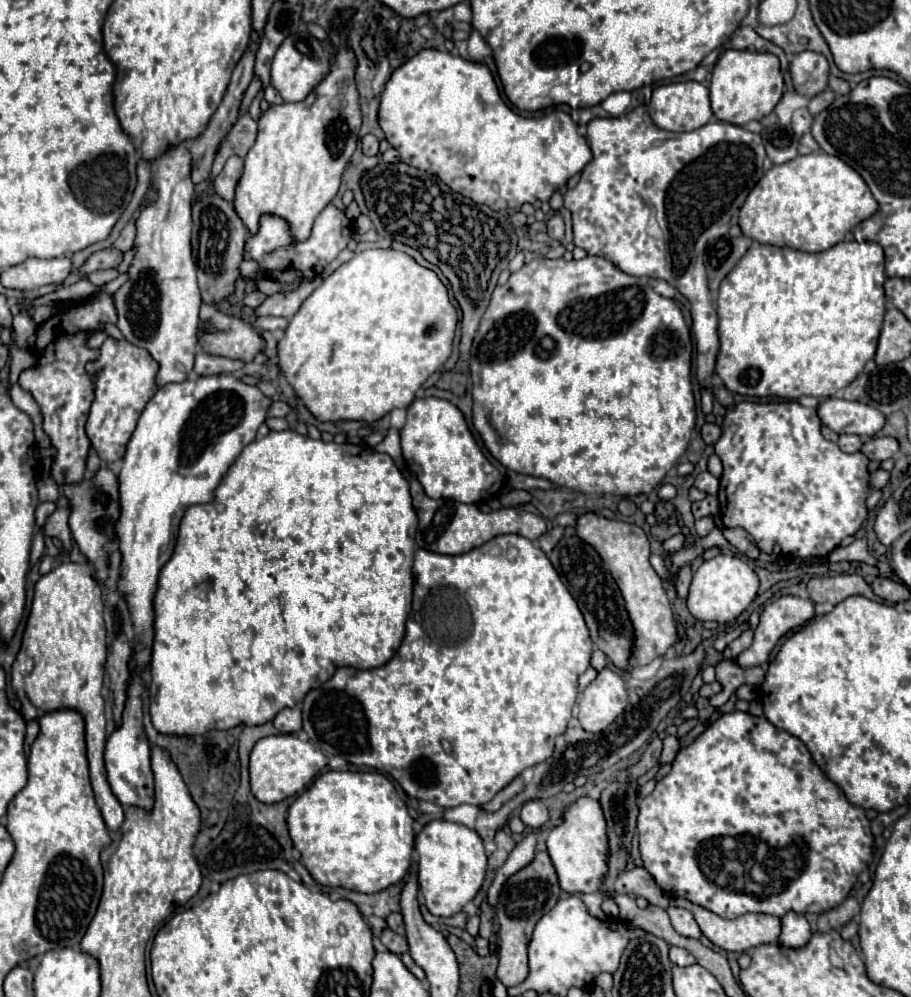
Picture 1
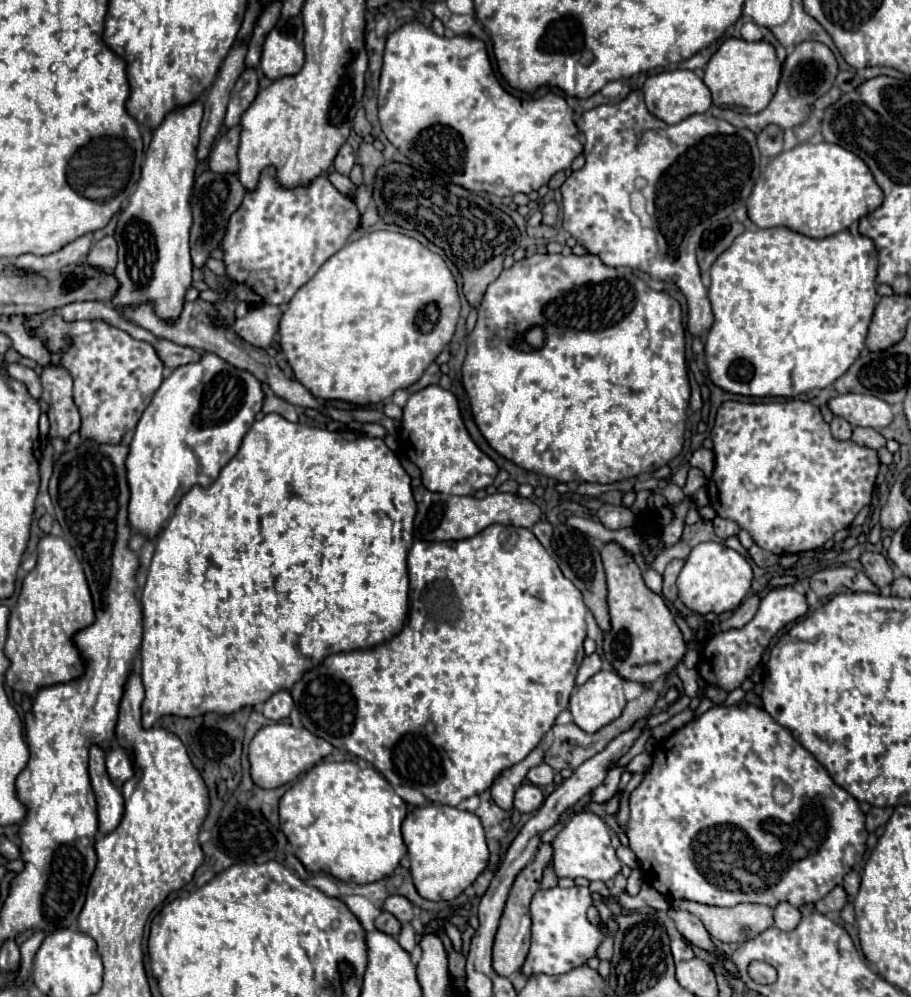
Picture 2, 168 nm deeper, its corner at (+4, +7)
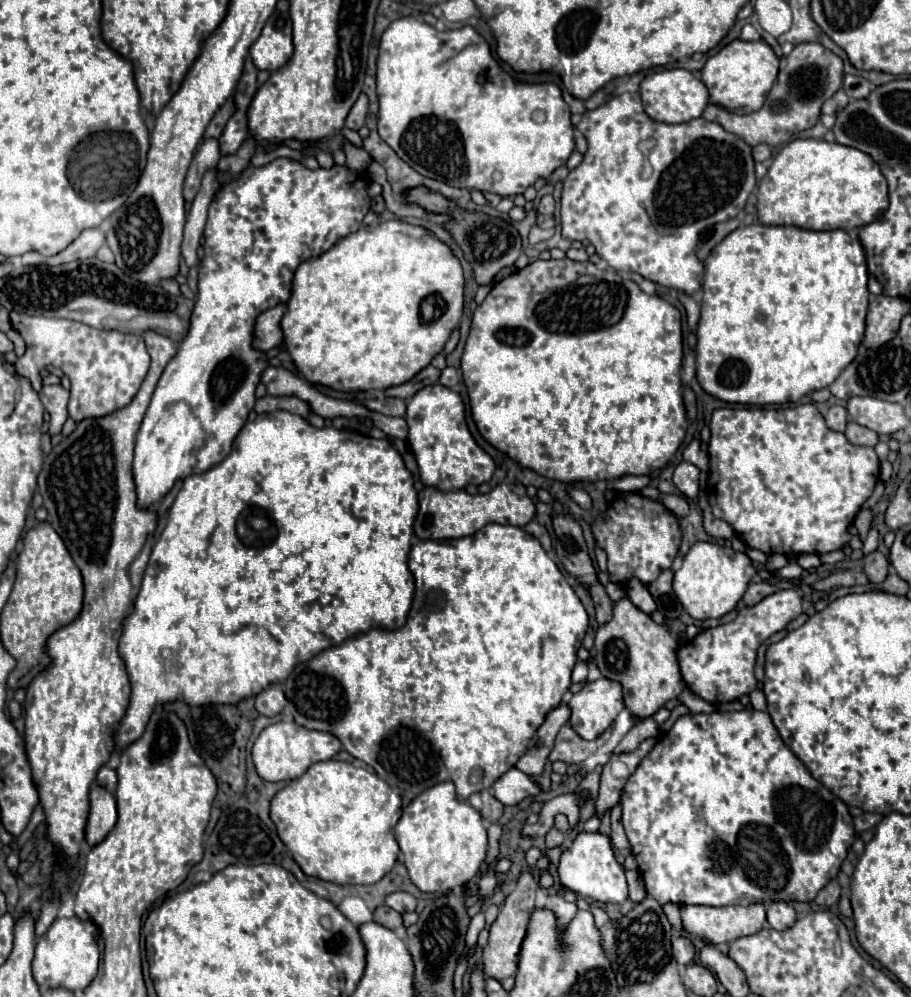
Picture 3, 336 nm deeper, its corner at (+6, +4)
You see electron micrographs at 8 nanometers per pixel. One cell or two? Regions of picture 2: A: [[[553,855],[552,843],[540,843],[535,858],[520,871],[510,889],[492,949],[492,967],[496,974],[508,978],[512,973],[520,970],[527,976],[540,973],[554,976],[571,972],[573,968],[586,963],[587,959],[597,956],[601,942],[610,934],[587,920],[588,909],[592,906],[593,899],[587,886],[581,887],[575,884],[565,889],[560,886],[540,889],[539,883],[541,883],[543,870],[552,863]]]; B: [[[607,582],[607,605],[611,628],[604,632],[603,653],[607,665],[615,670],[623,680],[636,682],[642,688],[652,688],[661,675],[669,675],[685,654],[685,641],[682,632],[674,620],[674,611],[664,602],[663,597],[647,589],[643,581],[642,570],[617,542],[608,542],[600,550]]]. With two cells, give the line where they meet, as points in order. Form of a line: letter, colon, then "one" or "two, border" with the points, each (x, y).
A: two, border (540, 889), (533, 895), (529, 903), (531, 934), (529, 948), (521, 965), (522, 969)
B: one

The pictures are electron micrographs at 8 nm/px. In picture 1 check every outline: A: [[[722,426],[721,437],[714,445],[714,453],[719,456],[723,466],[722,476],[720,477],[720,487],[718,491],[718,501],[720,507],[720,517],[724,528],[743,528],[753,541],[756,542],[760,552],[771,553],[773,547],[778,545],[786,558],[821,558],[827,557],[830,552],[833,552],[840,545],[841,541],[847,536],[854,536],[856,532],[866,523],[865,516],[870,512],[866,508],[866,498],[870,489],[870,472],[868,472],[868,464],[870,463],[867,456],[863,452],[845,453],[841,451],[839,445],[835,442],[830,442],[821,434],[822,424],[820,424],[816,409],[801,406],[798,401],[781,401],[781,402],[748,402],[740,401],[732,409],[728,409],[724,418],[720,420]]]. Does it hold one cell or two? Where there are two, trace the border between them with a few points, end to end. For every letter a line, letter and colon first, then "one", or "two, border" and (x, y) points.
A: one

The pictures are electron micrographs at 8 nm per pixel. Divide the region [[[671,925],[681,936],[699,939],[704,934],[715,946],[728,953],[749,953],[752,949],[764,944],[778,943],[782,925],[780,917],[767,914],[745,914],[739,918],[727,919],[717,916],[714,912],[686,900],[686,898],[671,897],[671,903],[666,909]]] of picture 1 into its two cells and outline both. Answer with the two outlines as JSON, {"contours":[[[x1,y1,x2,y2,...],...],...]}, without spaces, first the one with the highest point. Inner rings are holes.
{"contours":[[[671,897,670,905,678,906,689,910,695,917,695,922,699,926,701,933,704,934,715,946,728,953,743,954,749,953,752,949,763,946,764,944,778,943,782,925,780,917,767,914,745,914,739,918,727,919,717,916,714,912,698,906,697,904,686,900,686,898]],[[669,905,666,909,671,925,681,936,699,939,702,935,695,917,689,910,678,906]]]}

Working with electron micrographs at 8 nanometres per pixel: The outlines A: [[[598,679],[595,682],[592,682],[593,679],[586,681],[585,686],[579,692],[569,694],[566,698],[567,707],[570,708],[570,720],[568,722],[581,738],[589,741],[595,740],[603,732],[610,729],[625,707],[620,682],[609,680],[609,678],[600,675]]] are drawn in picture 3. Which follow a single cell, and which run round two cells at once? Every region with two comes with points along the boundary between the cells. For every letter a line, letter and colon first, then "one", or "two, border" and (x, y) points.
A: one

